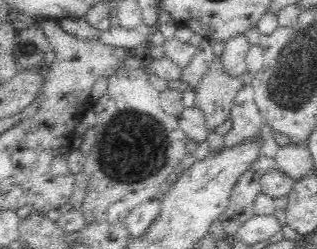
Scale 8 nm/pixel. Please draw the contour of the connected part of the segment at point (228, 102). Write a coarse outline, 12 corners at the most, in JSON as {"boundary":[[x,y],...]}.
{"boundary":[[220,56],[196,85],[194,105],[210,132],[229,119],[243,86]]}

